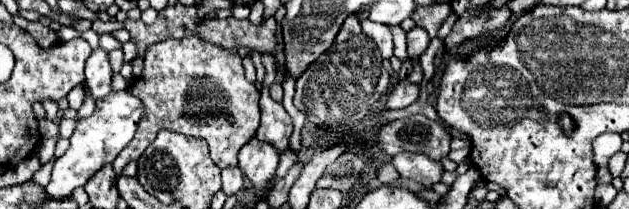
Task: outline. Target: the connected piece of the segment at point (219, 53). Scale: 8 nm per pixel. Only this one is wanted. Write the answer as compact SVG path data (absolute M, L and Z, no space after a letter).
M189 36L189 38L181 38L181 40L167 38L163 42L149 46L149 50L145 54L145 70L133 82L129 92L133 96L141 98L141 102L145 104L145 114L137 126L133 140L113 160L113 168L115 168L117 176L121 176L127 162L137 160L145 152L145 148L155 140L157 132L163 128L167 128L171 132L185 134L185 136L203 138L209 144L209 154L219 168L237 166L237 154L239 154L241 146L253 138L253 134L257 132L257 122L261 120L259 90L255 88L255 84L245 80L245 70L241 66L239 54L233 54L233 52L227 52L219 46L203 42L197 36Z

